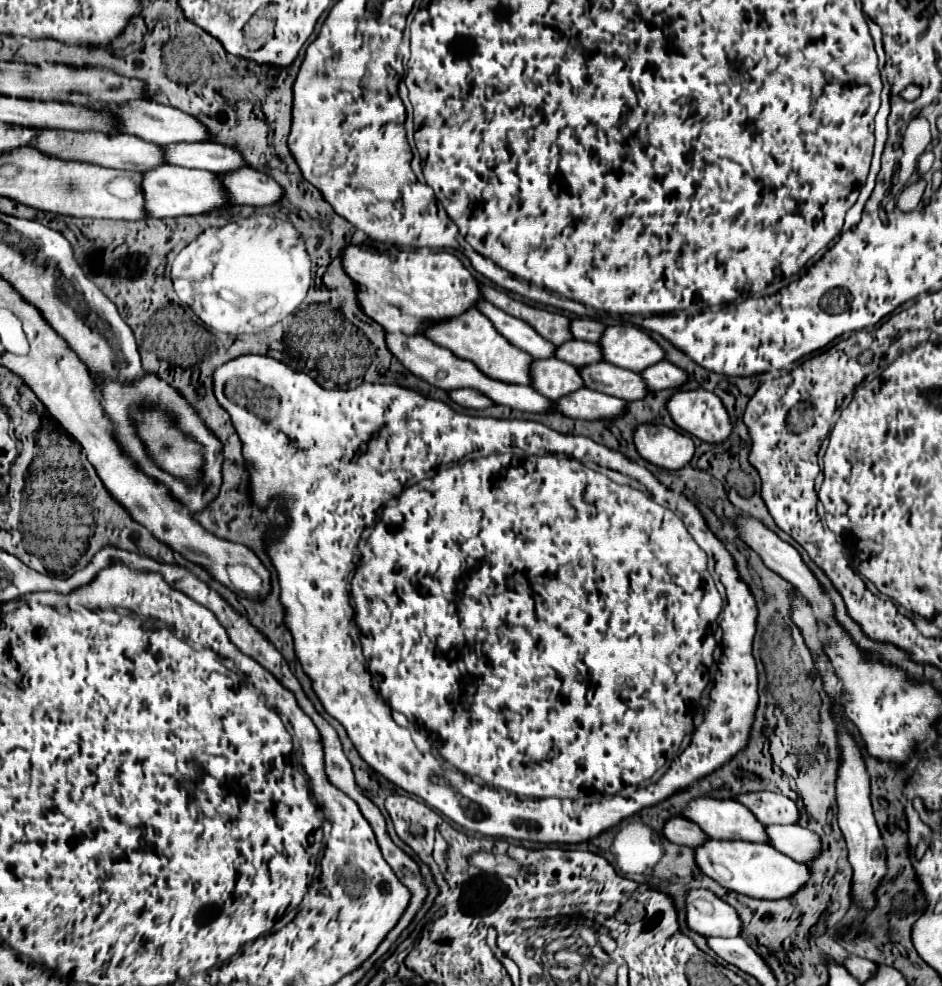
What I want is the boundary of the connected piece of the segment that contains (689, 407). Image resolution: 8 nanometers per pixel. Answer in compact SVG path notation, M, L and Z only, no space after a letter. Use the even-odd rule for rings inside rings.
M680 390L668 402L672 420L688 434L716 444L732 434L734 424L722 400L708 390Z

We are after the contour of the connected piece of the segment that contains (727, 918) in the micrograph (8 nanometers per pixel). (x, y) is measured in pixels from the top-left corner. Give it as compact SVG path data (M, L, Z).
M690 890L688 896L688 926L704 936L738 938L742 922L736 910L710 890Z

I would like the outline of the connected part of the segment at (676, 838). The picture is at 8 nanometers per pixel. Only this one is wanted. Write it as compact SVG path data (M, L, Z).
M686 818L668 820L662 834L674 844L682 844L682 846L690 846L690 848L700 846L700 842L704 842L704 838L708 838L708 834L704 834L704 830L700 830L700 826L694 826L694 822L688 822Z

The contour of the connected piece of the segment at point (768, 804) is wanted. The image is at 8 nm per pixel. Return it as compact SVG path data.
M748 792L734 798L742 802L766 826L770 824L798 824L800 810L794 800L776 792Z

